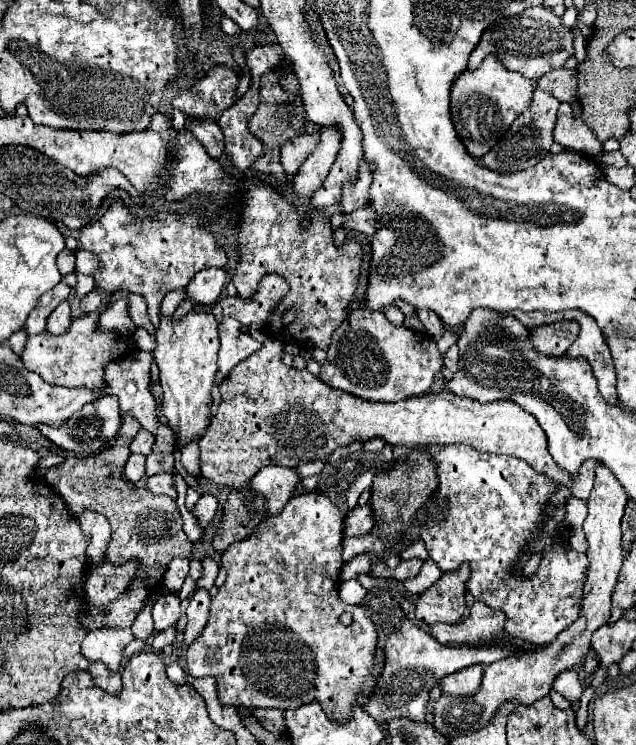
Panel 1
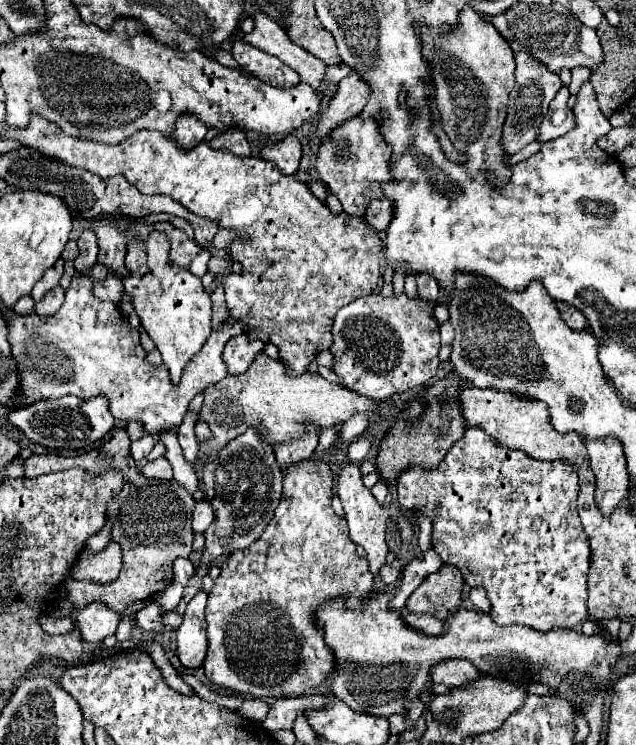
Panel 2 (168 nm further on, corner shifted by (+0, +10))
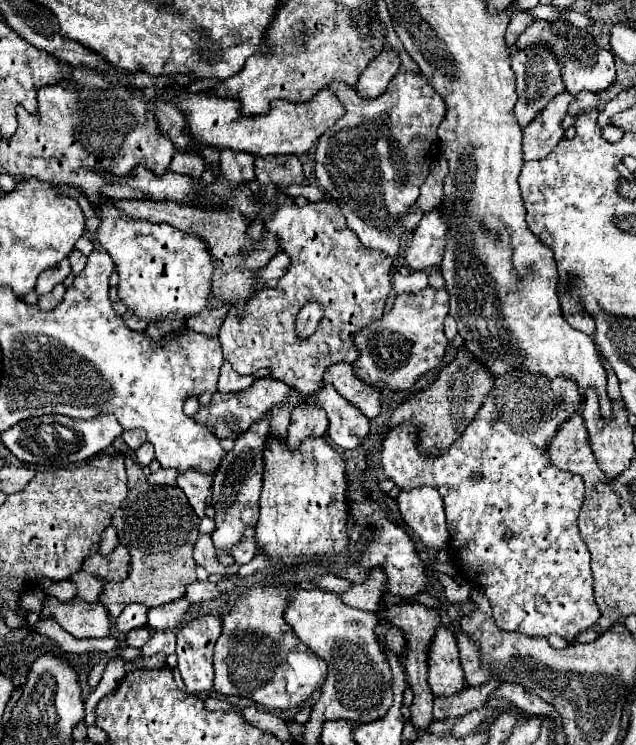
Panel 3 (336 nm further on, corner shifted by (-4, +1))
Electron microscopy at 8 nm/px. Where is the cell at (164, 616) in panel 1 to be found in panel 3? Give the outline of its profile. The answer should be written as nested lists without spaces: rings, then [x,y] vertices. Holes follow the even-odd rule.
[[[146,627],[132,629],[132,631],[126,635],[126,645],[128,645],[128,647],[136,647],[136,649],[140,649],[148,639],[150,639],[150,633],[148,633]]]

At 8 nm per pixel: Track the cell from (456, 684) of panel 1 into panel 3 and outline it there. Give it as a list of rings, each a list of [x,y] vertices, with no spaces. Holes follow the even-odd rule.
[[[444,625],[436,627],[436,633],[434,633],[434,637],[430,641],[430,647],[428,647],[428,659],[426,659],[428,661],[428,685],[432,687],[432,693],[436,697],[440,697],[440,695],[454,695],[460,689],[464,689],[464,671],[462,671],[460,661],[458,661],[458,647],[454,643],[440,643],[440,645],[436,645],[436,639],[456,639],[456,637]]]

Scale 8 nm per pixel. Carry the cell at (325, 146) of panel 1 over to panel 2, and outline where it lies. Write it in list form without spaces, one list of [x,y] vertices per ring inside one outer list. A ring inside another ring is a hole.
[[[350,72],[344,80],[340,80],[336,96],[330,100],[326,110],[318,114],[318,140],[324,142],[328,138],[328,130],[340,126],[348,118],[356,118],[368,102],[368,84],[354,72]]]

